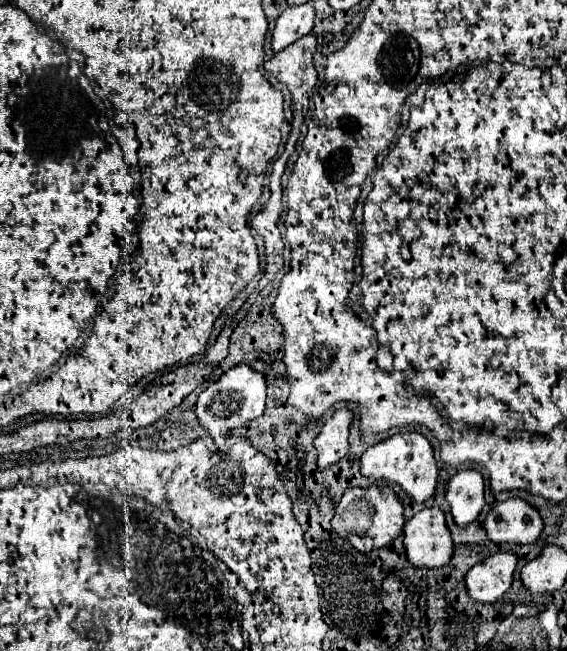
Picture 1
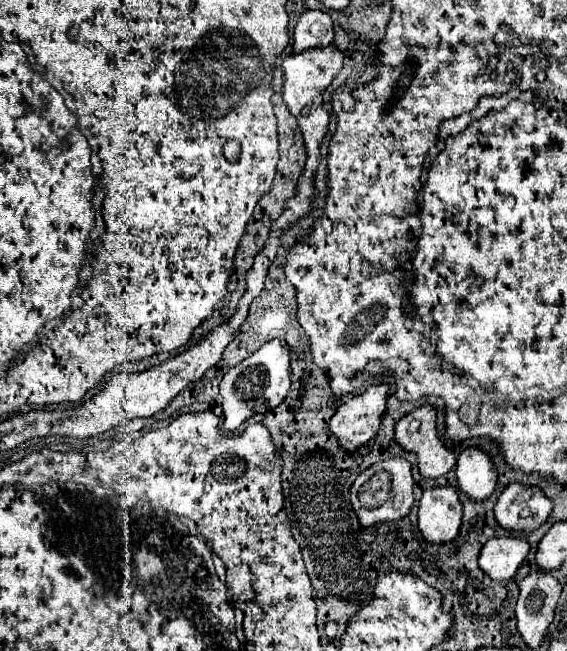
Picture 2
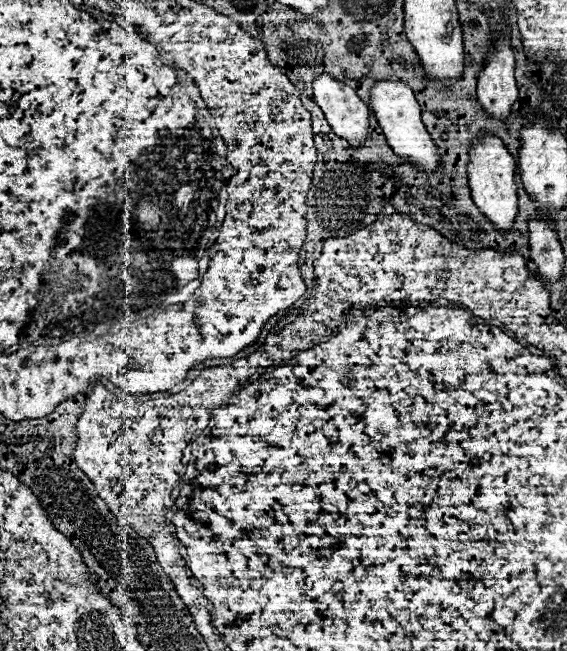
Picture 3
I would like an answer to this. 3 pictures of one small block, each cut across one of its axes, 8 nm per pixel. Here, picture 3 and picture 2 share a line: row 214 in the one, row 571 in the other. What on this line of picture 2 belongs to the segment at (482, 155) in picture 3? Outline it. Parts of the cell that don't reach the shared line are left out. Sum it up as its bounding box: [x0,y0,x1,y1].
[478,536,530,580]

